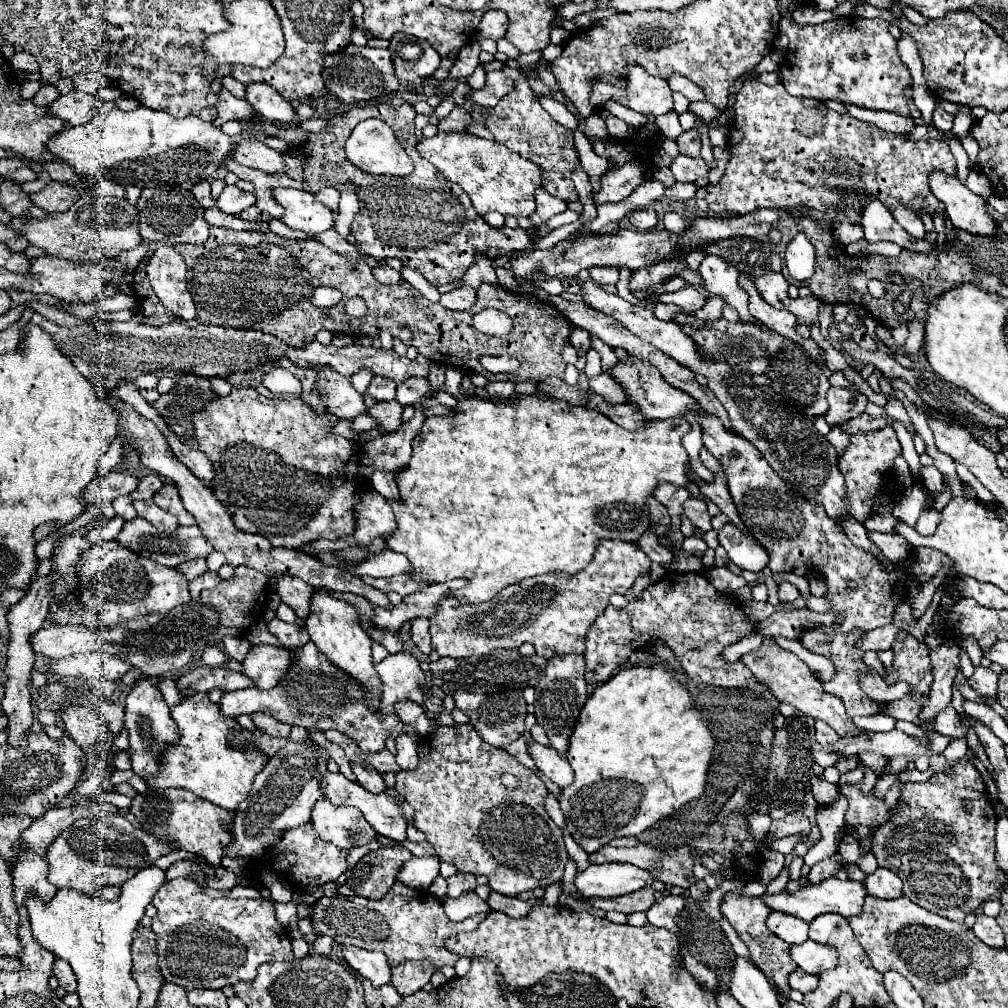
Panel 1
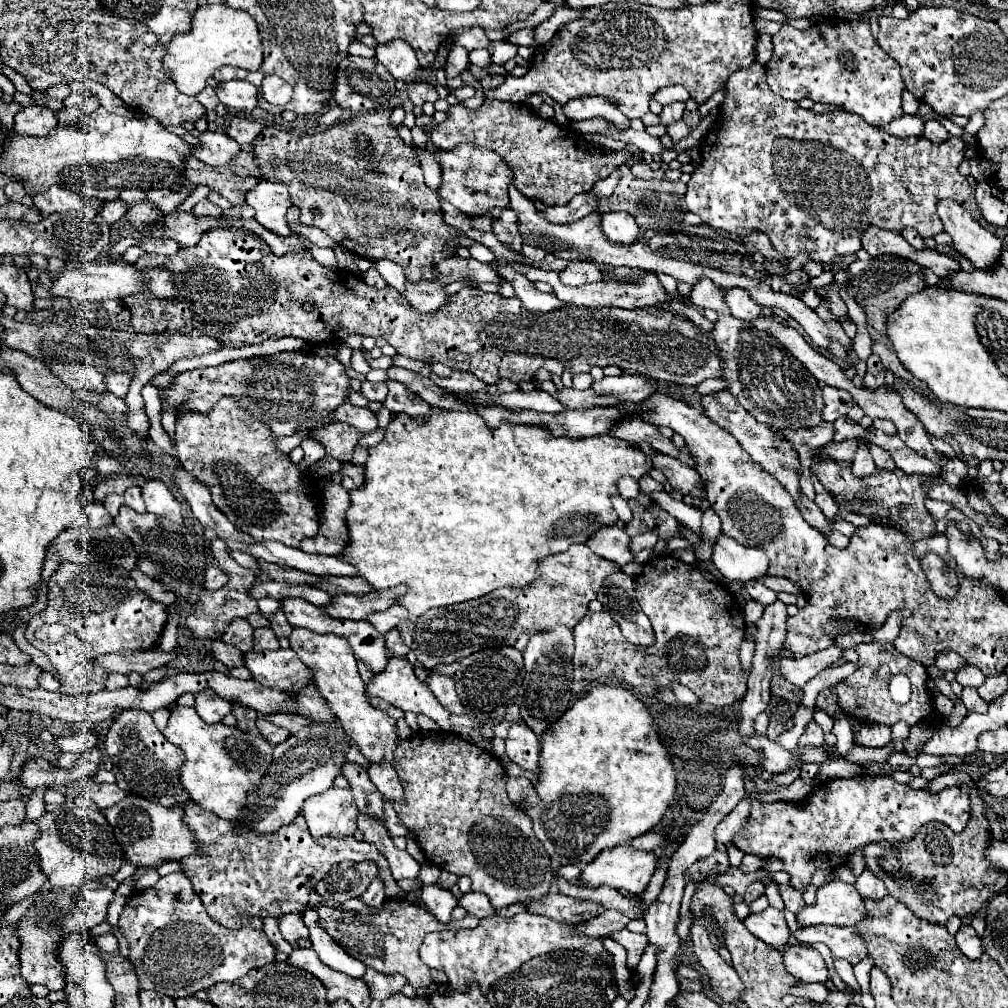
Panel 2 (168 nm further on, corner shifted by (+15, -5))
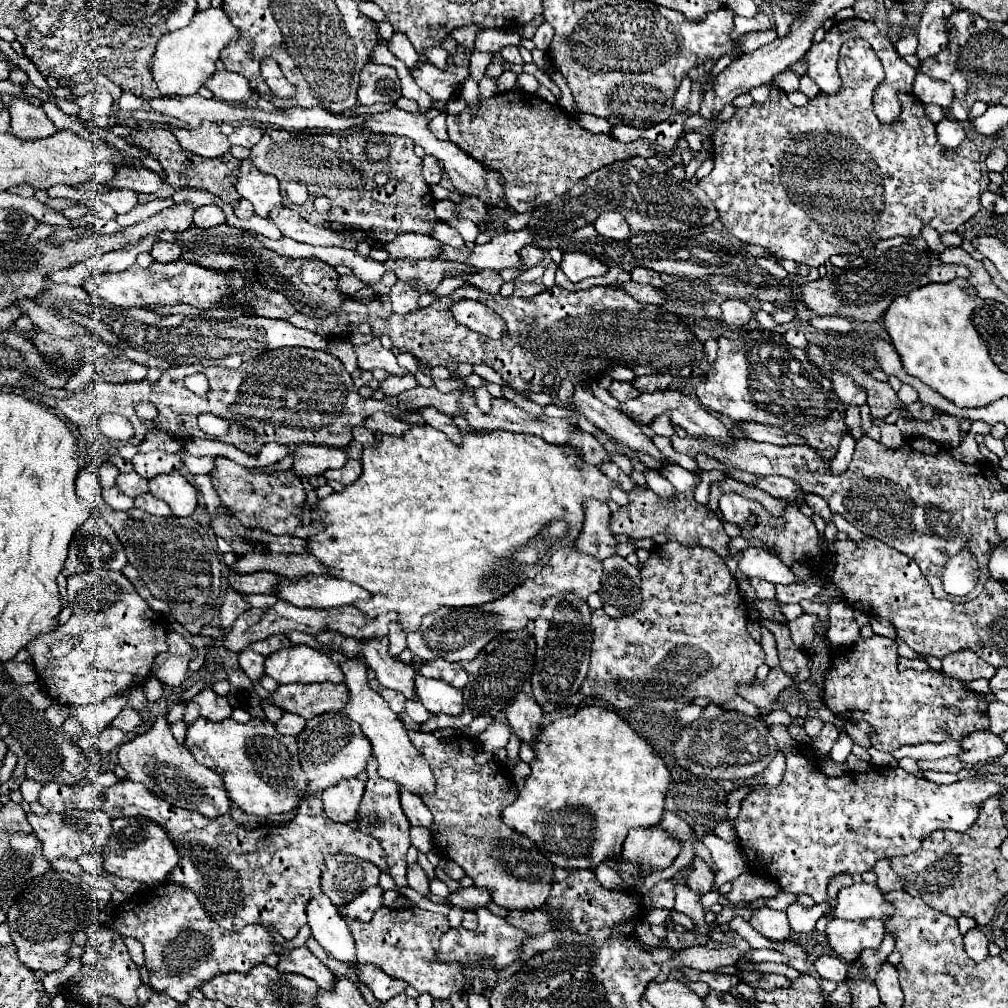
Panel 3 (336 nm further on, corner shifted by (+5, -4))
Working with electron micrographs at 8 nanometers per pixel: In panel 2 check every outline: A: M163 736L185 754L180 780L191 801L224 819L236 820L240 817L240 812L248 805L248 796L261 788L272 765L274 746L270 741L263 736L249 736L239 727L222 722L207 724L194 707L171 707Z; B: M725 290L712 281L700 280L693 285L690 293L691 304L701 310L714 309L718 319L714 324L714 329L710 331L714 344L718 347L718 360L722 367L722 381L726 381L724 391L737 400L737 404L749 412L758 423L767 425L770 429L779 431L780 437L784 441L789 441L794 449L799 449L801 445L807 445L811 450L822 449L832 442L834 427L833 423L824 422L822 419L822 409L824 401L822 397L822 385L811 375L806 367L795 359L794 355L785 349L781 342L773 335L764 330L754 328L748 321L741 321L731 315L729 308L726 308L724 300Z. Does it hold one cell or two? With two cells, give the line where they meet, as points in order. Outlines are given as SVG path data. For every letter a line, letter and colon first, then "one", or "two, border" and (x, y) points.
A: one
B: two, border (823, 422), (815, 427), (799, 427), (795, 429), (781, 429), (779, 431)

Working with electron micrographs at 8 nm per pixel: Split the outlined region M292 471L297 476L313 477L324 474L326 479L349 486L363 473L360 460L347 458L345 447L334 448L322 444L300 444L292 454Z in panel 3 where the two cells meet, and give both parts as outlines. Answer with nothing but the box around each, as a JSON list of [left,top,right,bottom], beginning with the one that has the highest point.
[[292,444,349,477],[324,460,363,487]]

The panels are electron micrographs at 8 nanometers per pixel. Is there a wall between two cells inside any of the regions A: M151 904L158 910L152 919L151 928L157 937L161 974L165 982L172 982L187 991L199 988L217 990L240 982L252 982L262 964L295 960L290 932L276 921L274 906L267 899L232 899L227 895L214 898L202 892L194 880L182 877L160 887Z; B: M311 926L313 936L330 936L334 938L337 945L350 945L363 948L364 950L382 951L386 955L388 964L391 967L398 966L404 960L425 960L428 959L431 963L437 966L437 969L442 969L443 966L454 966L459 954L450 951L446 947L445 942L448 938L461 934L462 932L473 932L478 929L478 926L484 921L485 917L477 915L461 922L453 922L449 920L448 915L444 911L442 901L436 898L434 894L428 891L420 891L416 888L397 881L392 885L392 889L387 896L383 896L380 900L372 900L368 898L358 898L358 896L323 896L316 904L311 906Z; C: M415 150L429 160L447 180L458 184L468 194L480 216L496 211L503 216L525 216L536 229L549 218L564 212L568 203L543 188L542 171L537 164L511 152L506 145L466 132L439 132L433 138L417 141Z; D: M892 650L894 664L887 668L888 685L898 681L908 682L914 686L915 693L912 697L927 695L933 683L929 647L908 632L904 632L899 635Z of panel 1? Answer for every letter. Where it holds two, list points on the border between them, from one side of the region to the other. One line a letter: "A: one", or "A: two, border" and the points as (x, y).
A: one
B: one
C: two, border (540, 184), (534, 193), (535, 209), (528, 216)
D: one

